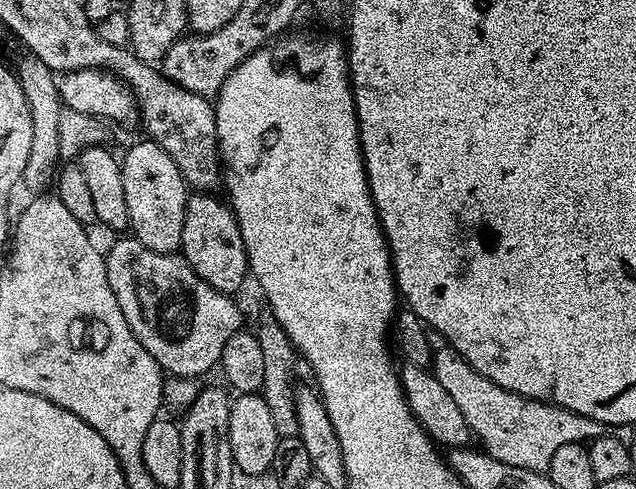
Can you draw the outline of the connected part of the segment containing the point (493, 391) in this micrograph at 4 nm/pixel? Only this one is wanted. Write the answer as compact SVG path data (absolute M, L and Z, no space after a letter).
M445 345L441 350L432 355L430 367L432 375L446 388L447 394L458 404L462 411L464 422L469 431L474 435L485 454L489 454L494 460L502 460L502 464L514 464L514 468L526 468L527 470L547 471L554 451L562 448L562 444L574 444L575 442L590 443L595 438L600 438L606 433L606 428L598 420L590 420L590 416L582 416L578 412L570 412L561 406L553 406L551 402L535 402L532 398L523 398L506 388L498 388L494 380L486 380L475 368L461 356L453 346Z

